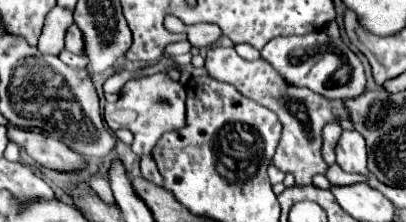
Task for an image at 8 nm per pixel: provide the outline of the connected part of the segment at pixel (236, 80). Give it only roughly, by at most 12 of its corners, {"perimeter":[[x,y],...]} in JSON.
{"perimeter":[[210,48],[206,70],[282,122],[272,164],[296,184],[326,174],[324,124],[344,100],[290,86],[264,58]]}

